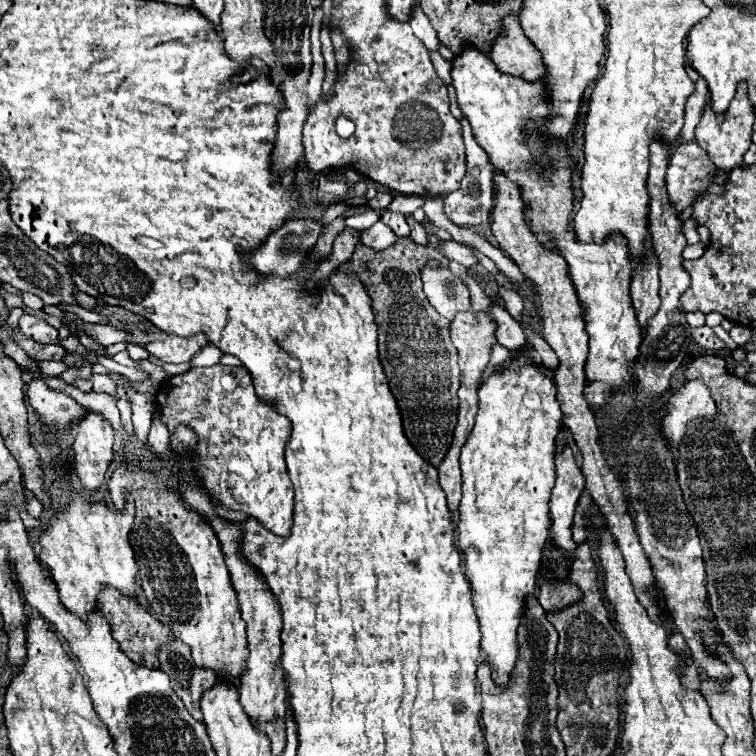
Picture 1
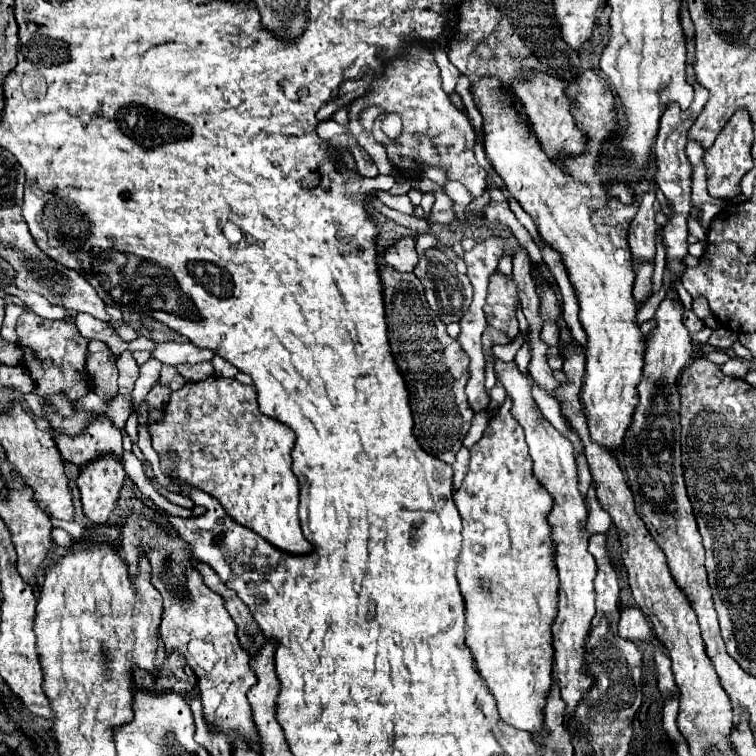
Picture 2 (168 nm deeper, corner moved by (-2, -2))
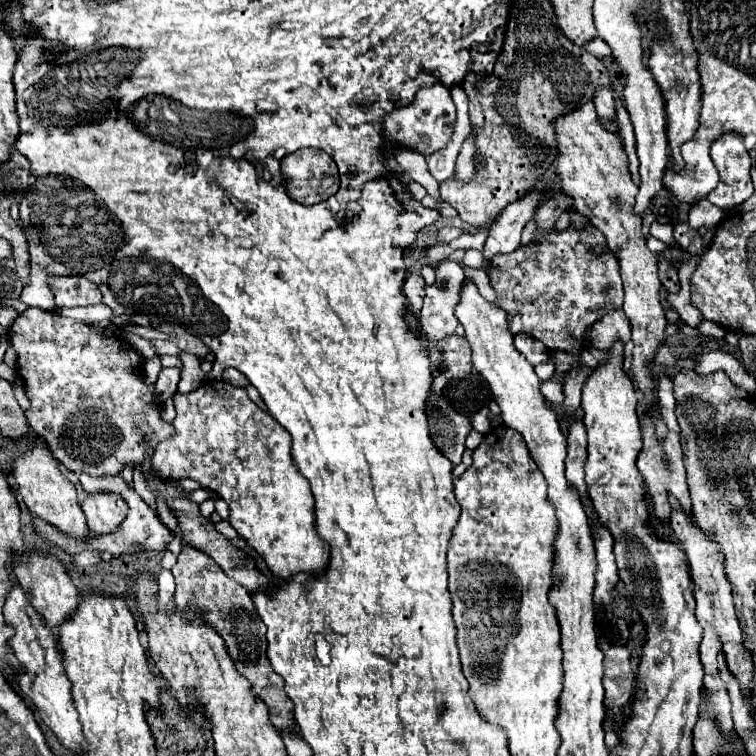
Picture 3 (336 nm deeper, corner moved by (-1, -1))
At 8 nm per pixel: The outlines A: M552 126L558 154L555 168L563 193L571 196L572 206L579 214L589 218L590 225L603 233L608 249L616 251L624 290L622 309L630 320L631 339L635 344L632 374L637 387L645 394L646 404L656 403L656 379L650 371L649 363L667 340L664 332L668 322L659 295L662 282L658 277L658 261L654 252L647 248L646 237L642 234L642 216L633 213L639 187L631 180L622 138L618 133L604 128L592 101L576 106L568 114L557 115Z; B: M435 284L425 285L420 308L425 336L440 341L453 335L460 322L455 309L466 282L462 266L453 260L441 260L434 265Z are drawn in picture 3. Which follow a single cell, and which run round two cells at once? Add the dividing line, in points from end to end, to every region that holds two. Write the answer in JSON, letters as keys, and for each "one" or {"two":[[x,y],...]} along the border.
{"A":"one","B":"one"}

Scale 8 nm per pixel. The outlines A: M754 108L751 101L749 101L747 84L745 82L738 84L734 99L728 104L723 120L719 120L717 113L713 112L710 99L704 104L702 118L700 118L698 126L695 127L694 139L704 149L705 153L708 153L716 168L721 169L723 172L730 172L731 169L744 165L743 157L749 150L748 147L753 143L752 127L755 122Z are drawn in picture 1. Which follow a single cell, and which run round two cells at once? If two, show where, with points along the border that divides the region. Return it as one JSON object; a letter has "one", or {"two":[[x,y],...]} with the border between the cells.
{"A":"one"}

